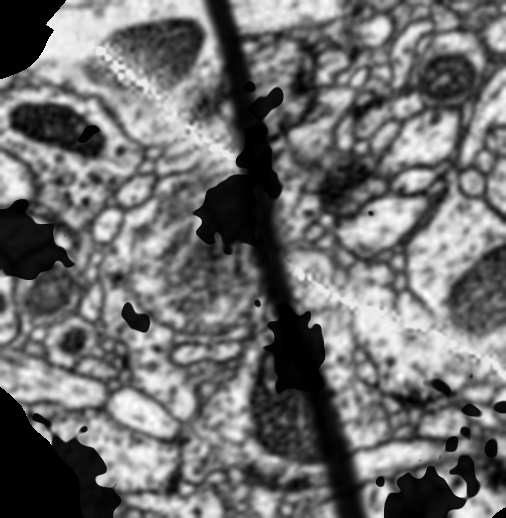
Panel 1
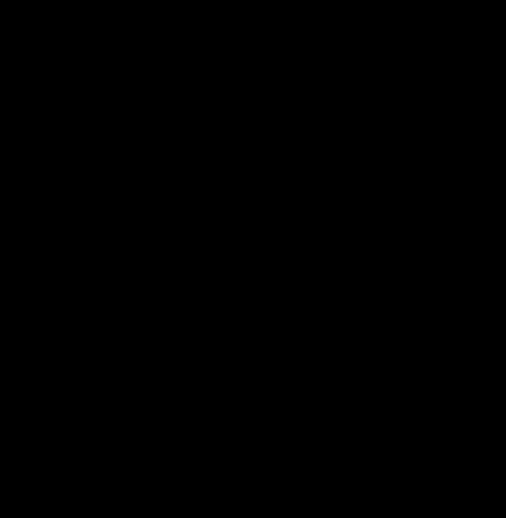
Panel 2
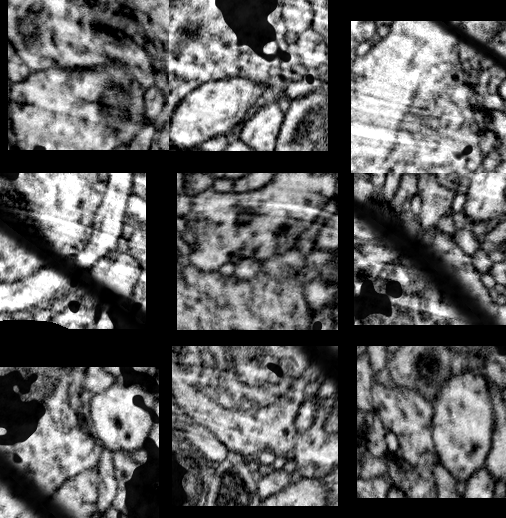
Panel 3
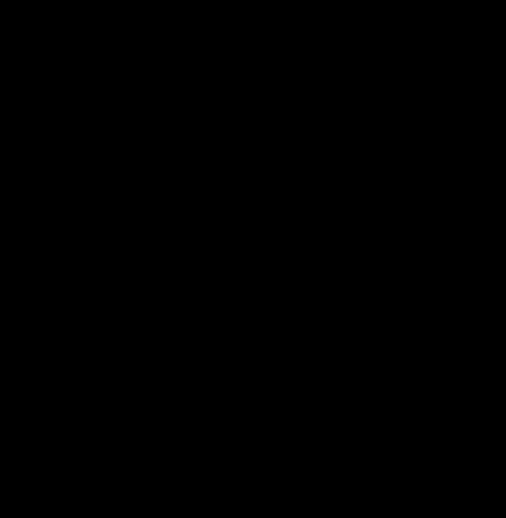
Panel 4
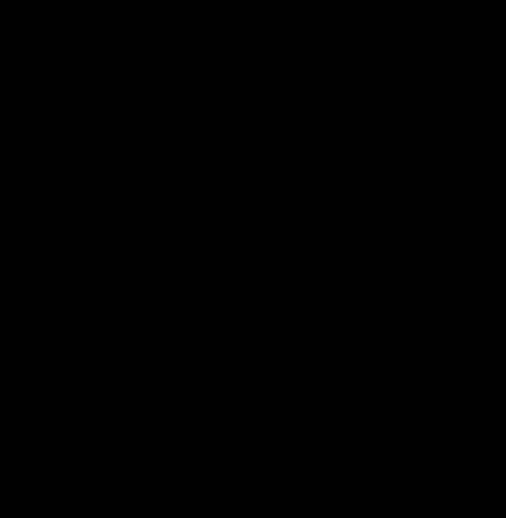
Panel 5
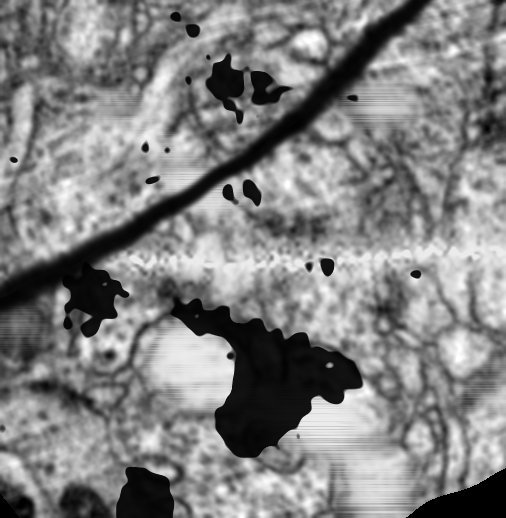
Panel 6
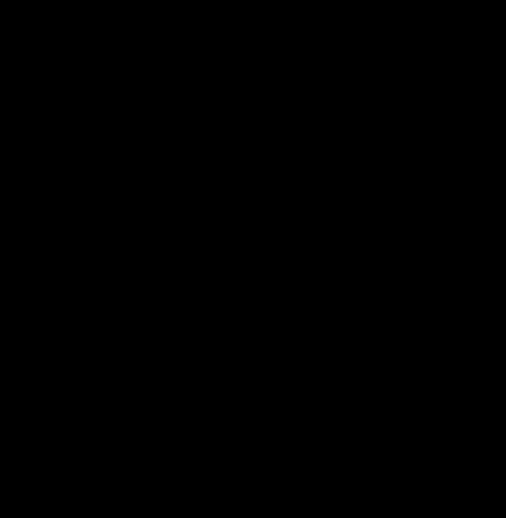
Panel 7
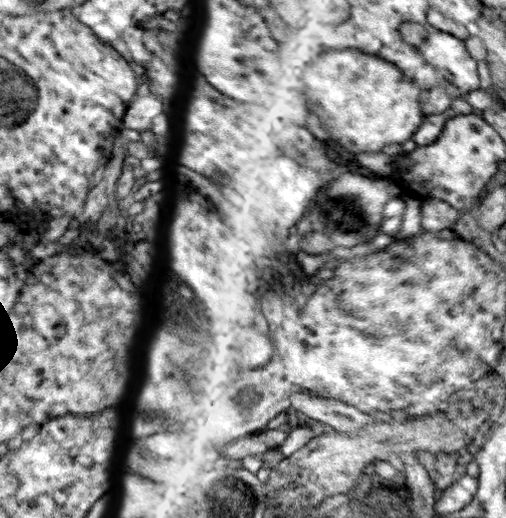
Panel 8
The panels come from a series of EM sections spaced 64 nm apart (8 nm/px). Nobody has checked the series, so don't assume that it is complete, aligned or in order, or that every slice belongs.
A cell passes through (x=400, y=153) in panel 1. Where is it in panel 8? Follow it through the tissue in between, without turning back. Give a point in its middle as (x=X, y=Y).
(x=221, y=34)

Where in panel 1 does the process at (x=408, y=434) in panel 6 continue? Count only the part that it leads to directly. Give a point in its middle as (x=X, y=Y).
(x=503, y=33)

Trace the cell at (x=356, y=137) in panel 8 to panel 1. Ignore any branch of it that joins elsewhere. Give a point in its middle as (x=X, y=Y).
(x=480, y=274)

